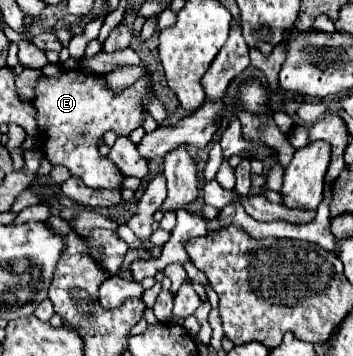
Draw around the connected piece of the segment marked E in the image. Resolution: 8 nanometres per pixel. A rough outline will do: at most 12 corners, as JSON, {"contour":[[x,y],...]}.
{"contour":[[103,74],[41,76],[41,150],[89,188],[123,188],[99,154],[107,130],[143,126],[151,78],[113,92]]}

